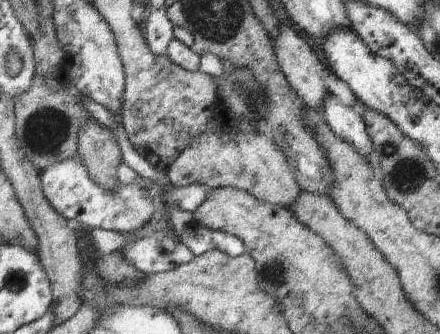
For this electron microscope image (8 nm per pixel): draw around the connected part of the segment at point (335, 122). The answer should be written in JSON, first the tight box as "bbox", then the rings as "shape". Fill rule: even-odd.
{"bbox":[322,94,377,168],"shape":[[[329,94],[322,106],[324,121],[341,140],[352,144],[358,153],[366,156],[369,162],[377,168],[373,143],[366,131],[361,115],[352,107],[345,105],[339,97]]]}

